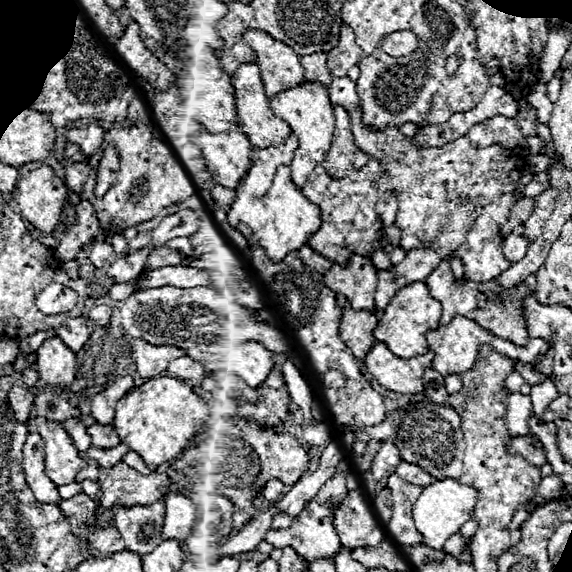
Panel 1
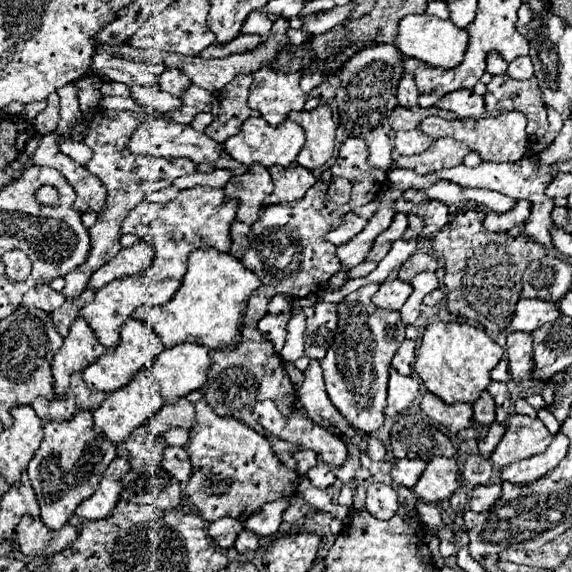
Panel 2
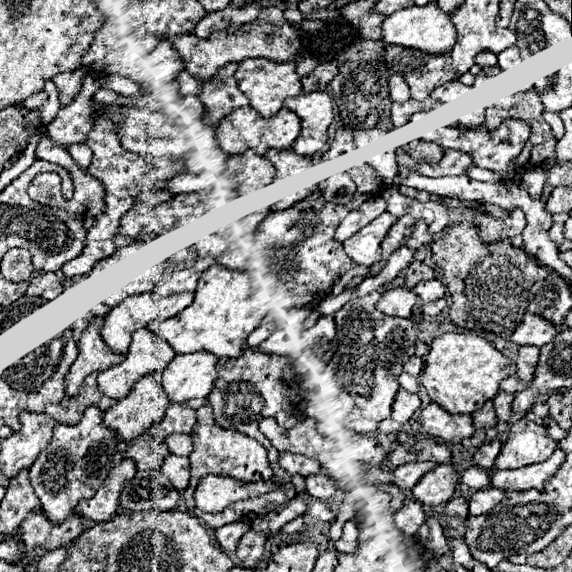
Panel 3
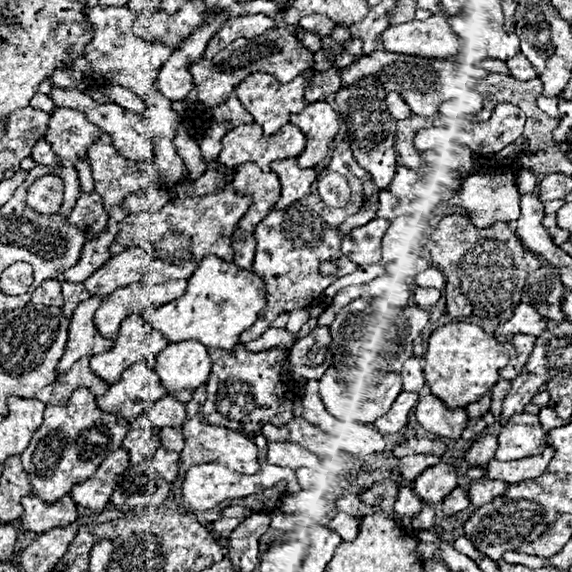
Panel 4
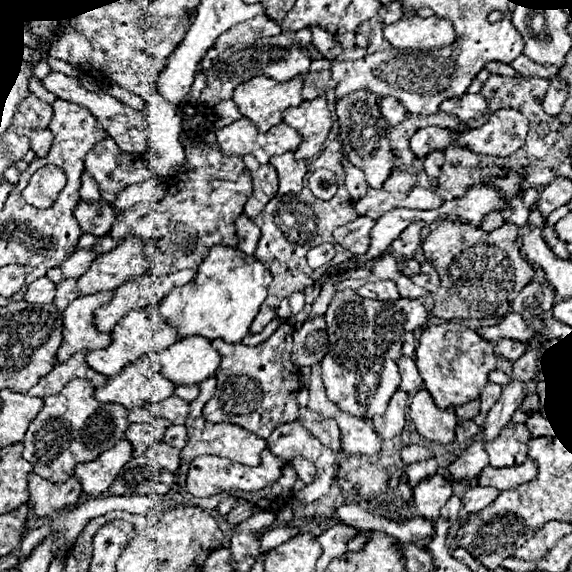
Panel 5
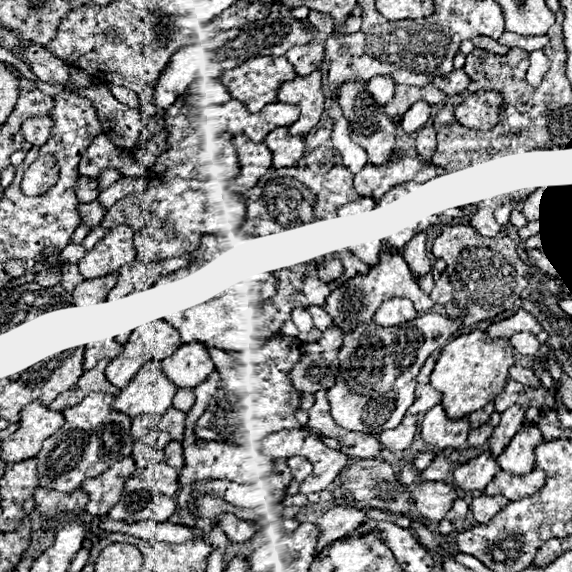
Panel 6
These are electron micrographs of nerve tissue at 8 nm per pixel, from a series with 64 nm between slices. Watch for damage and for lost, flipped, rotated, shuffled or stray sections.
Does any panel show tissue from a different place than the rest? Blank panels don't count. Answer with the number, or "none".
none

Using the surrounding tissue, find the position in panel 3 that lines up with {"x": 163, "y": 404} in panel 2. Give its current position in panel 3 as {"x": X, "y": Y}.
{"x": 169, "y": 413}

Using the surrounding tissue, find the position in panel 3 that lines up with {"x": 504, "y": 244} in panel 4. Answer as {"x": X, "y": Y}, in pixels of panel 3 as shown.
{"x": 508, "y": 256}

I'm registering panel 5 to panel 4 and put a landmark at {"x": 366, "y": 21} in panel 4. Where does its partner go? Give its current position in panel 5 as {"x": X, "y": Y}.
{"x": 368, "y": 21}

